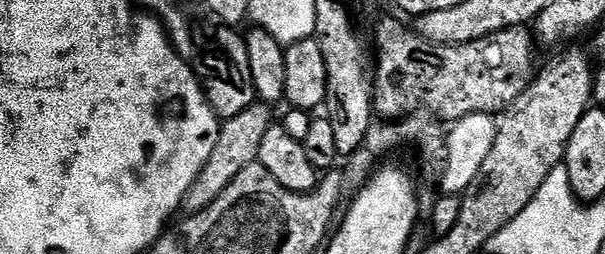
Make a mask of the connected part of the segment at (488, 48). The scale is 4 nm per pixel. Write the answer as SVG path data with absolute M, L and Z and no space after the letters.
M392 21L389 25L381 24L378 32L374 37L374 109L377 114L380 113L381 118L389 121L398 121L401 118L406 118L414 111L420 108L426 108L439 116L439 118L447 123L455 123L472 113L490 113L493 115L499 114L501 111L511 109L513 103L528 90L534 78L538 73L536 67L536 45L532 42L531 28L521 27L519 29L503 29L494 35L486 35L482 39L474 39L474 43L462 43L461 45L439 45L438 43L430 43L426 39L422 39L411 28L408 29L404 25L399 25L398 22Z

